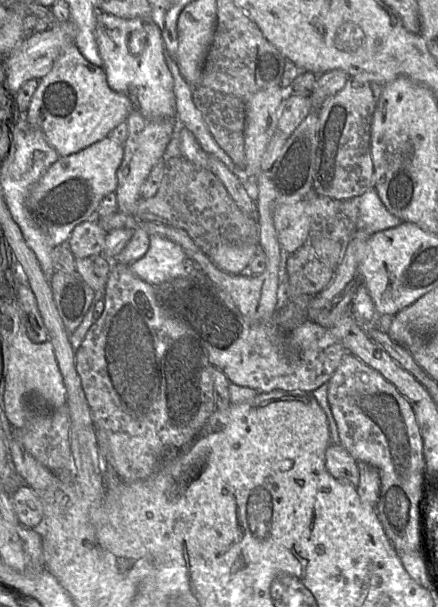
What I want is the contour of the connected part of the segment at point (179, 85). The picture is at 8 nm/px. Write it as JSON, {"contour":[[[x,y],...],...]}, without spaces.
{"contour":[[[166,50],[165,59],[173,79],[177,123],[194,135],[207,154],[223,162],[232,172],[237,172],[238,167],[216,143],[203,120],[201,112],[196,108],[193,102],[193,87],[186,82],[175,59],[172,59]]]}

